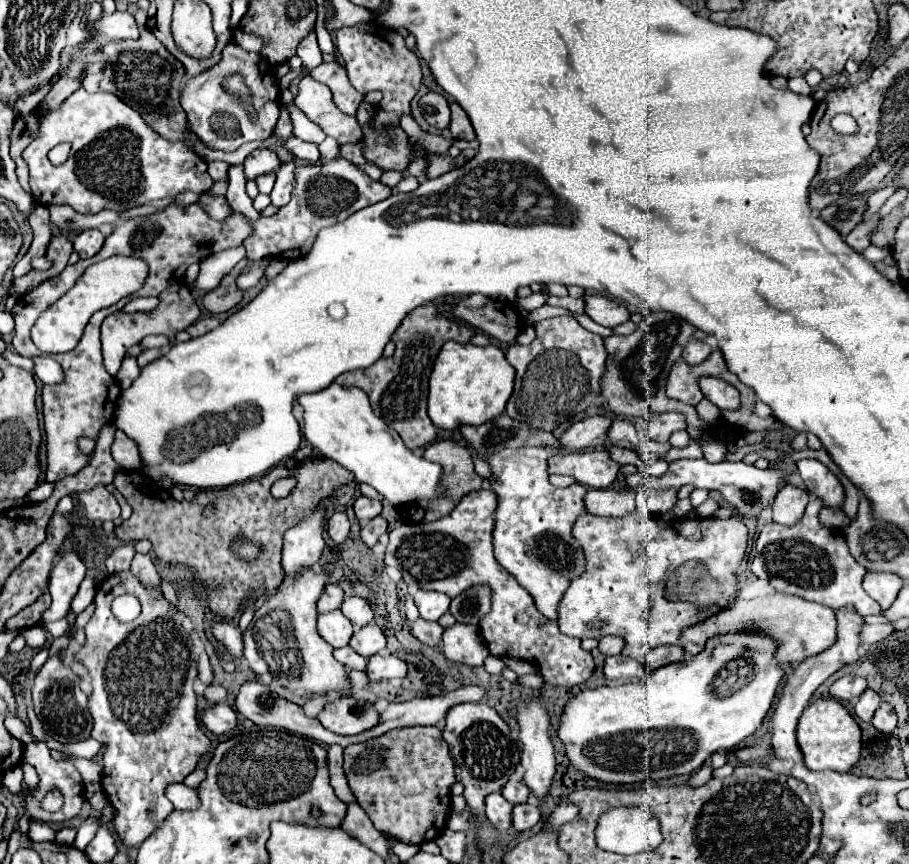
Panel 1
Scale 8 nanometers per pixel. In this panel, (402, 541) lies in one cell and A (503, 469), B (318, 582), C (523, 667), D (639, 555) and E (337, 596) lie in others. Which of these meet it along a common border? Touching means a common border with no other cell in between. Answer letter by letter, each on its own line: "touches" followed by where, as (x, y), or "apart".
A: touches (506, 569)
B: apart
C: touches (526, 660)
D: touches (566, 633)
E: apart

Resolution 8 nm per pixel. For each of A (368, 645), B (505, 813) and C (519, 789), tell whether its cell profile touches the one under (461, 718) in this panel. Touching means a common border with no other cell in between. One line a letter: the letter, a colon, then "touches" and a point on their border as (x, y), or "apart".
A: apart
B: touches (485, 800)
C: touches (505, 783)

